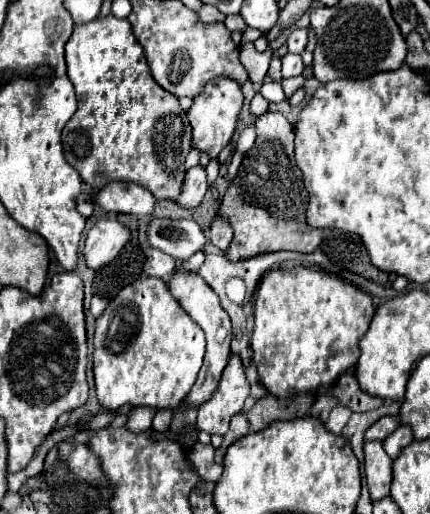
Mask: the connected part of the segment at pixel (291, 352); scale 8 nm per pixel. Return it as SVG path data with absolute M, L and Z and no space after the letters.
M303 265L269 271L255 293L255 327L251 335L253 361L261 383L271 395L281 399L315 391L323 385L333 385L341 373L355 369L359 359L359 339L369 329L373 311L373 299L367 291L361 291L325 271Z

